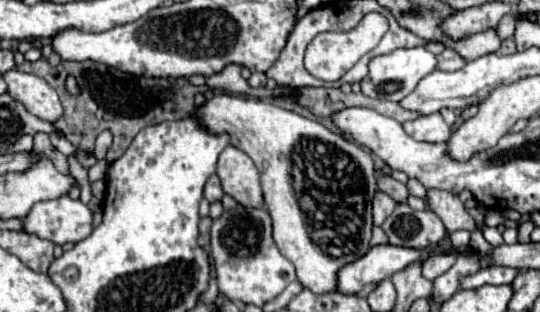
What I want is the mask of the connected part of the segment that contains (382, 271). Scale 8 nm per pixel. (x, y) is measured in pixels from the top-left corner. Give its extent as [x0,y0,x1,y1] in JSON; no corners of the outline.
[337,245,429,295]

